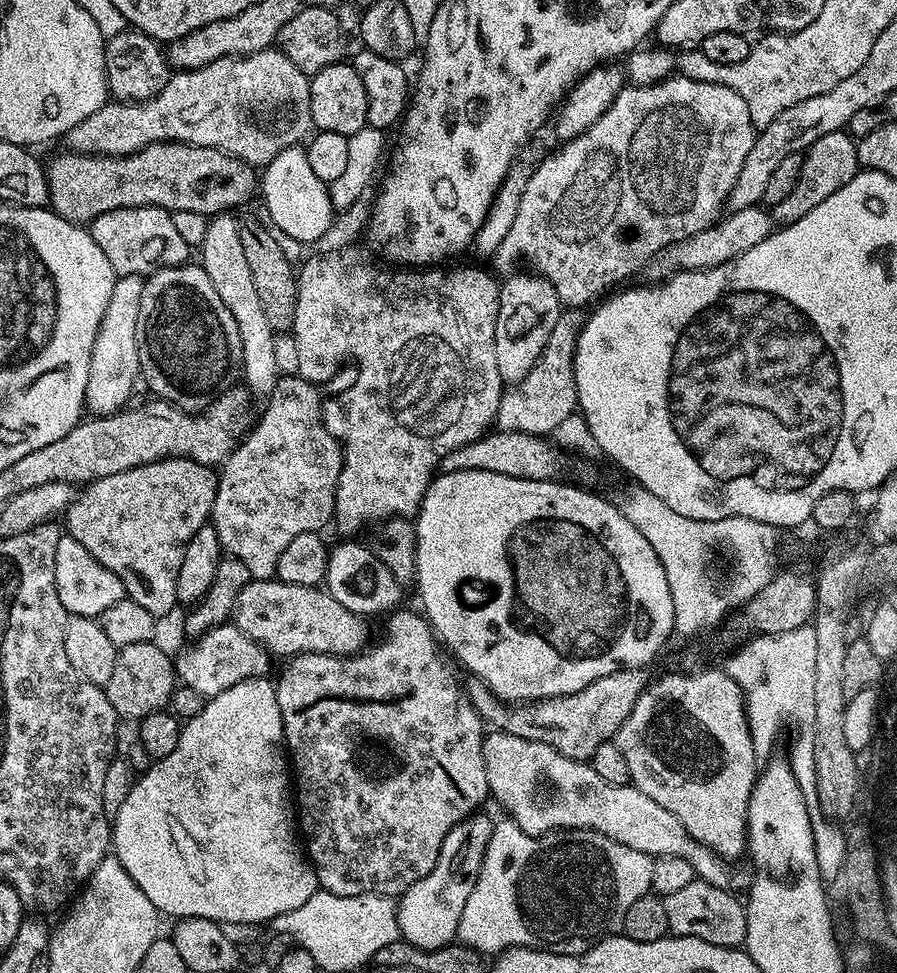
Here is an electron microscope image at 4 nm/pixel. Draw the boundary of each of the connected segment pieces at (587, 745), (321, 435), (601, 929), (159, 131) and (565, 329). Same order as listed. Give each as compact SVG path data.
M620 668L614 674L606 674L590 682L590 686L574 694L520 702L515 706L499 700L485 684L479 682L472 682L472 685L469 683L466 691L480 717L493 729L546 742L559 752L588 754L599 744L609 743L622 726L622 722L630 718L630 710L634 710L634 702L638 702L638 698L650 683L650 676L646 673L647 671L639 668Z
M298 374L281 375L273 392L266 396L268 405L260 421L248 437L243 437L232 449L218 472L216 497L210 523L218 534L221 549L231 559L242 562L254 580L270 580L276 575L278 558L298 534L306 534L329 527L336 511L336 487L342 470L344 454L340 442L324 425L324 409L320 388Z
M510 818L503 819L497 819L492 827L478 882L466 898L466 910L462 910L456 931L459 943L484 954L499 954L505 948L538 948L563 956L581 956L605 936L623 933L626 910L638 898L649 895L653 857L585 828L531 836Z
M273 46L249 56L227 56L201 68L173 71L161 92L148 100L106 103L68 131L66 148L91 156L129 156L151 144L179 142L213 148L253 166L267 166L282 150L299 145L312 127L310 77Z
M576 310L561 311L550 338L540 355L540 361L518 383L500 393L495 427L502 432L521 432L531 436L547 437L578 408L576 403L576 379L574 378L574 354L576 338L582 327L581 313Z

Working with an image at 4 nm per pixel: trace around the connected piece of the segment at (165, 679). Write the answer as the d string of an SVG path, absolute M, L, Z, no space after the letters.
M156 642L135 644L117 651L114 674L106 685L110 706L114 706L117 717L140 721L146 714L165 711L171 705L178 677L173 657L168 657L158 645Z

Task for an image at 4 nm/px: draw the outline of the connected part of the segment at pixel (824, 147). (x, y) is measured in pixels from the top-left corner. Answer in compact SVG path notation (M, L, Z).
M844 130L822 134L818 142L811 144L800 161L800 177L798 182L794 182L794 190L790 190L789 196L782 198L782 202L771 205L773 221L780 226L798 222L798 218L810 214L814 206L826 202L826 198L830 198L834 190L842 190L842 186L846 186L846 182L850 182L850 178L861 171L856 145L857 141Z

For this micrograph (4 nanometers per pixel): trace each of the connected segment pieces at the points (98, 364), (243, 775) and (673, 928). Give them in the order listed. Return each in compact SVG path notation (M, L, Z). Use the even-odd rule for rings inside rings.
M142 276L119 277L110 294L110 302L106 302L106 314L102 314L98 334L94 338L94 350L90 354L90 378L86 382L84 395L85 409L92 416L110 416L121 411L131 401L128 399L132 396L136 380L138 384L141 379L136 327L144 281Z
M255 676L246 678L230 690L222 690L222 694L211 697L204 708L194 718L190 718L180 729L178 746L166 758L152 762L136 784L130 790L126 802L122 802L122 810L111 821L112 842L111 851L116 860L122 862L126 874L134 878L134 882L154 902L154 906L165 917L183 918L197 916L207 920L215 920L221 925L228 924L260 924L270 922L278 914L286 914L310 894L318 891L316 872L311 863L306 859L305 849L302 847L301 837L298 835L298 820L294 815L294 788L290 783L290 760L286 755L284 745L284 723L282 710L278 710L278 694L275 683L268 676Z
M691 880L682 890L663 897L669 933L702 938L702 942L710 942L714 946L740 948L746 938L746 910L741 897L739 900L736 896L739 895L726 888L710 886L710 882L705 880Z

